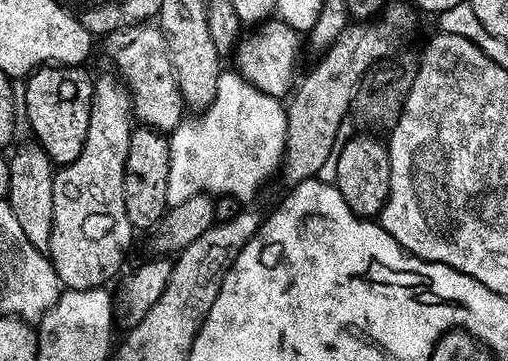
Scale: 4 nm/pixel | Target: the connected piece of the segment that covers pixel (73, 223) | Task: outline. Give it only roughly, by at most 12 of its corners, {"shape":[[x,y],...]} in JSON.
{"shape":[[96,77],[87,138],[58,167],[47,255],[68,291],[105,288],[135,235],[129,93]]}

